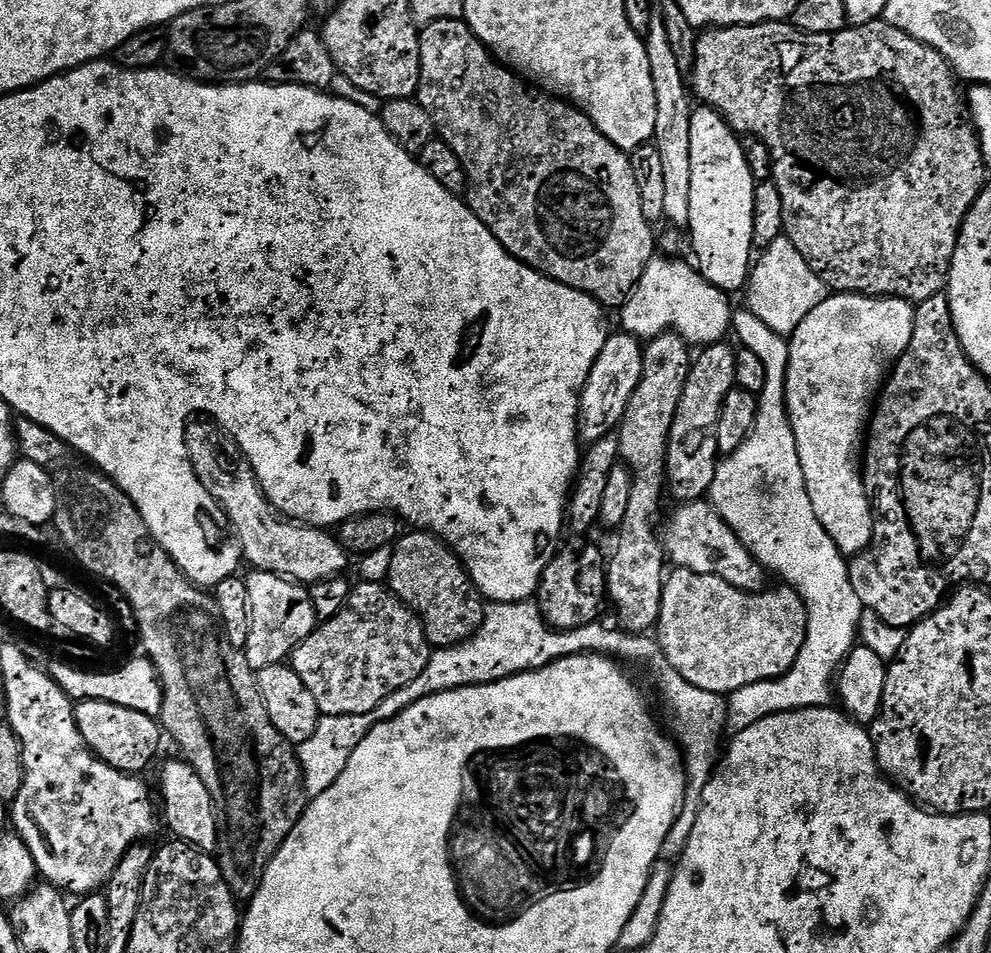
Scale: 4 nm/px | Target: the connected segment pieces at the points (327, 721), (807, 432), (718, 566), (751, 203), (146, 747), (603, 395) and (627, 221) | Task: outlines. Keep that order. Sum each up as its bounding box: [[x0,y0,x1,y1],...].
[[298,600,726,818],[785,292,915,558],[662,499,765,592],[686,105,756,294],[75,700,162,774],[578,330,644,442],[418,19,658,309]]

